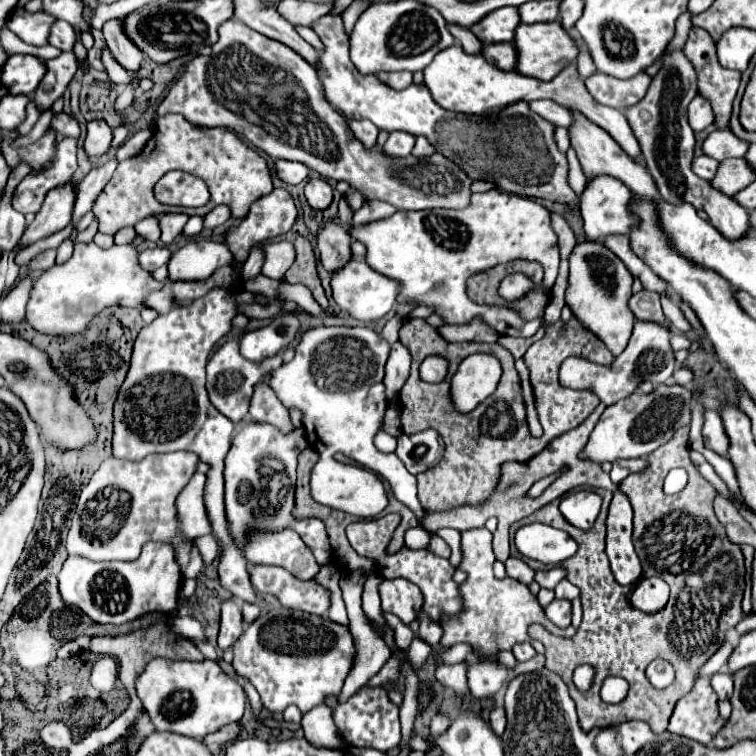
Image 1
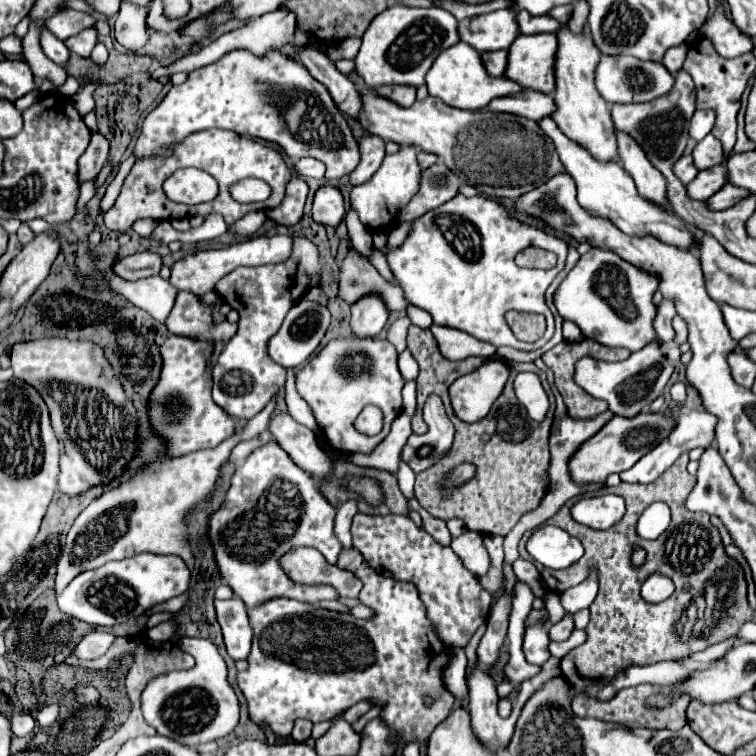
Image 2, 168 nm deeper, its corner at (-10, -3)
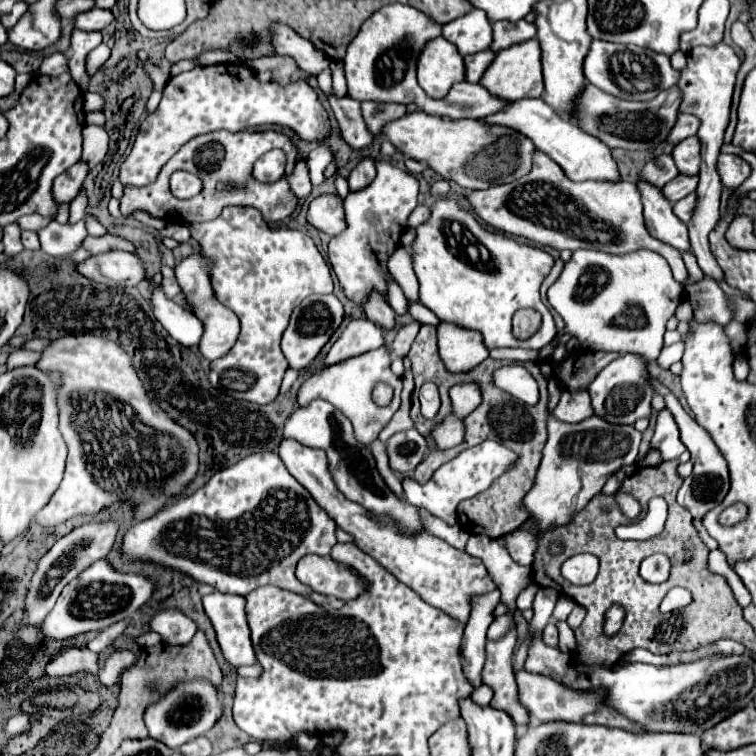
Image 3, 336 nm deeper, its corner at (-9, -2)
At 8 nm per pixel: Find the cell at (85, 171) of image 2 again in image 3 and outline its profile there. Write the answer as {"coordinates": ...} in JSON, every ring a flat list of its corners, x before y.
{"coordinates":[[75,163,69,171,65,171,61,177,53,181,53,195,57,195,57,205,69,203,71,199,77,197,81,191,81,185,87,177,87,165,85,163]]}

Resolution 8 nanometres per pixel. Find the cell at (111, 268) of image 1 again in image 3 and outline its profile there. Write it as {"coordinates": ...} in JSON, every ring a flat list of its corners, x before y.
{"coordinates":[[159,287,151,293,151,303,155,317,175,341,179,341,183,347,195,347,199,343,203,335,203,323,193,317,193,313,167,299]]}

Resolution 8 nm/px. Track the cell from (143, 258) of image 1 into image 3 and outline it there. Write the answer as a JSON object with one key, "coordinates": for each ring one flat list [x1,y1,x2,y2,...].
{"coordinates":[[109,251,91,255,75,265,81,275,107,287,135,287,145,279,145,269,137,255,127,251]]}

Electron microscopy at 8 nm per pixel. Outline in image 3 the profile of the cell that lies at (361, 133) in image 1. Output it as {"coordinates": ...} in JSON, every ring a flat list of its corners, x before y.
{"coordinates":[[363,159,349,175,347,183,349,183,349,191,361,191,363,187,367,187,371,181,375,179,375,161,373,159]]}

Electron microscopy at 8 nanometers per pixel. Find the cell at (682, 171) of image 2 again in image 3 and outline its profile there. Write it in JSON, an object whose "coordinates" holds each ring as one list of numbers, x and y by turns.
{"coordinates":[[659,155,655,159,651,159,643,171,639,173,639,179,641,181,647,181,655,187,663,187,665,183,669,183,671,179,675,179,679,175,673,159,669,155]]}

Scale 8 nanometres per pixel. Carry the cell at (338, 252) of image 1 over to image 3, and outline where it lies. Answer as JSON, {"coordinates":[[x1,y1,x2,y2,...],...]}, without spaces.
{"coordinates":[[373,293,369,297,363,311,367,313,369,321,377,323,381,329,385,329,385,331,395,329,395,311,389,307,389,303,379,293]]}

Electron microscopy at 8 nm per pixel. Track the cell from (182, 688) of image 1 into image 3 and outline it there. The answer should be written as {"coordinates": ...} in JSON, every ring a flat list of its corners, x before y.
{"coordinates":[[197,679,191,683,181,683,177,689,163,695,161,701,149,705,145,711,145,725,149,729,149,737,165,743,167,747,179,749,183,743,199,735,205,735,219,717,221,717,221,699,217,695,217,689,209,681]]}

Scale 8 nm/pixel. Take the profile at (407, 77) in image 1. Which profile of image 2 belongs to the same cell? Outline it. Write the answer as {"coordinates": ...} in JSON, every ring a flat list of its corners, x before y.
{"coordinates":[[382,86,376,90,380,96,394,100,400,106,412,106,416,102,416,88,406,86]]}

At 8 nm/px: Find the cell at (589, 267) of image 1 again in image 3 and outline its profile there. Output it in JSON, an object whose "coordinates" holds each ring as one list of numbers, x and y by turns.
{"coordinates":[[577,249,565,263,559,279,549,287,547,297,551,307,563,317,565,331,579,339,581,349,633,353,645,361,655,361,663,349,665,323,683,301,683,285,673,279,667,261,653,251,641,249,629,255,609,255,593,249]]}

